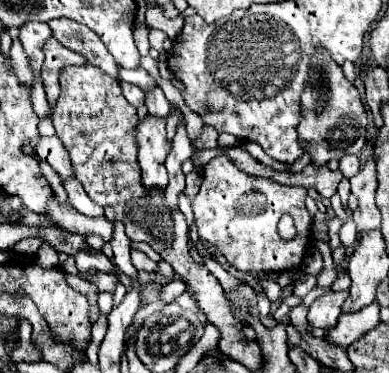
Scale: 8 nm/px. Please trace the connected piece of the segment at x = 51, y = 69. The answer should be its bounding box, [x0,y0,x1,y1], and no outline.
[43,37,85,107]

